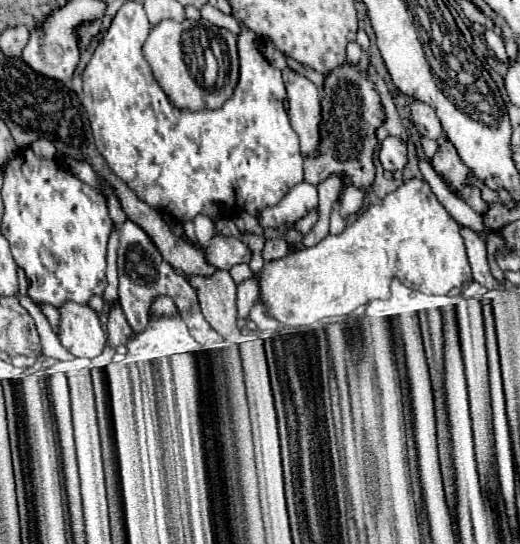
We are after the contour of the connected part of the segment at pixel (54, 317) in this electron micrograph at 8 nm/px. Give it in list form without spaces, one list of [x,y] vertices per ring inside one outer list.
[[[40,306],[40,310],[46,314],[52,330],[58,334],[58,324],[60,324],[60,310],[54,308],[54,306]]]

